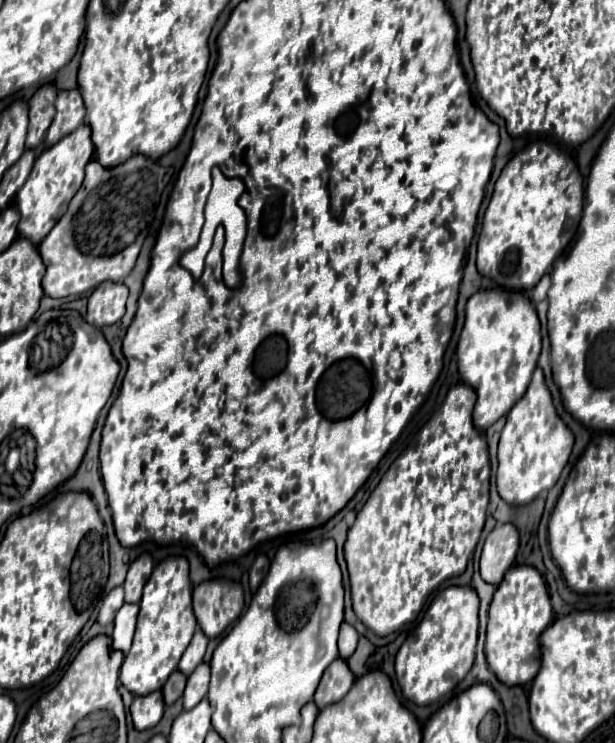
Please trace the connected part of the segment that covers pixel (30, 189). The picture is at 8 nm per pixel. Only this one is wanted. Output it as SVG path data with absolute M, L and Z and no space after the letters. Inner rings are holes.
M80 125L76 131L72 131L72 135L66 135L64 139L60 139L60 143L40 153L30 177L16 195L18 211L20 211L19 236L26 237L34 245L38 245L50 233L50 229L56 225L60 215L66 211L68 201L80 189L84 179L84 167L92 159L92 155L94 155L94 145L90 139L88 125Z

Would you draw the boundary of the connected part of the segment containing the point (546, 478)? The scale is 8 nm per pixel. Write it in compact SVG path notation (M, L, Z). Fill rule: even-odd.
M538 367L524 397L510 409L498 443L498 493L510 505L526 505L556 485L572 453L574 435L558 417L544 373Z

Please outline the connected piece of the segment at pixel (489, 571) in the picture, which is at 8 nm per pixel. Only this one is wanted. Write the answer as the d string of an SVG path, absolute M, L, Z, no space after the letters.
M498 523L484 541L480 575L486 583L498 585L518 553L518 531L512 523Z

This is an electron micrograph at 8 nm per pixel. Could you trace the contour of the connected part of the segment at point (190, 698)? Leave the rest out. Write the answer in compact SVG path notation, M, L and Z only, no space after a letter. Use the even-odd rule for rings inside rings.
M200 663L194 669L194 673L188 677L188 683L184 689L184 709L192 709L206 697L208 683L210 683L210 665Z

